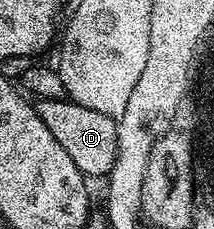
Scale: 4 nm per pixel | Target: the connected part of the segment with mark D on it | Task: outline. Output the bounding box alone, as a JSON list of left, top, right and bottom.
[35,98,118,177]

